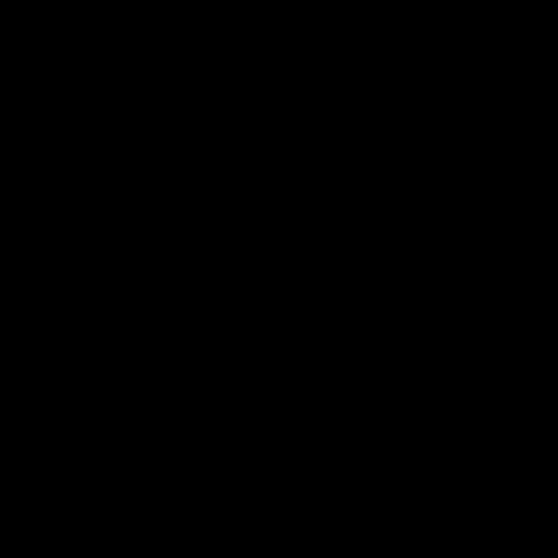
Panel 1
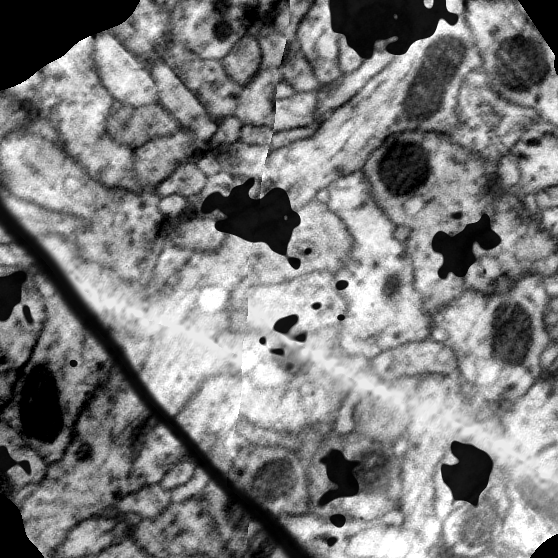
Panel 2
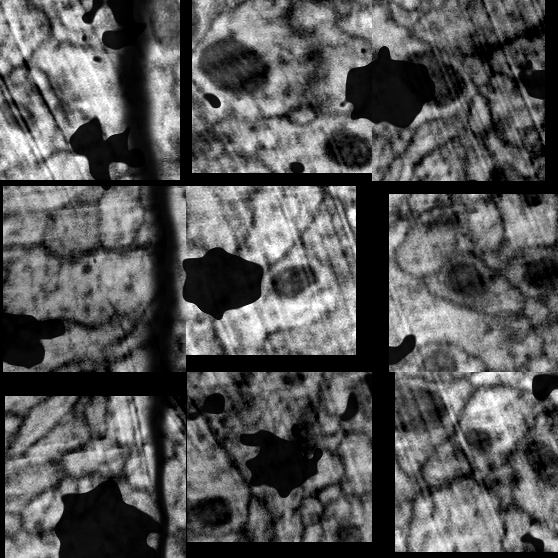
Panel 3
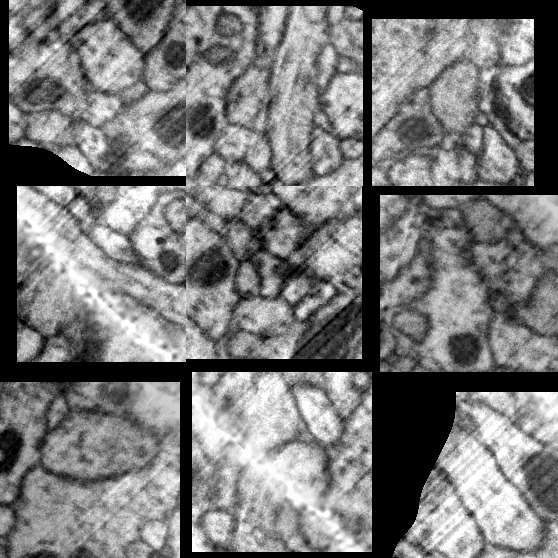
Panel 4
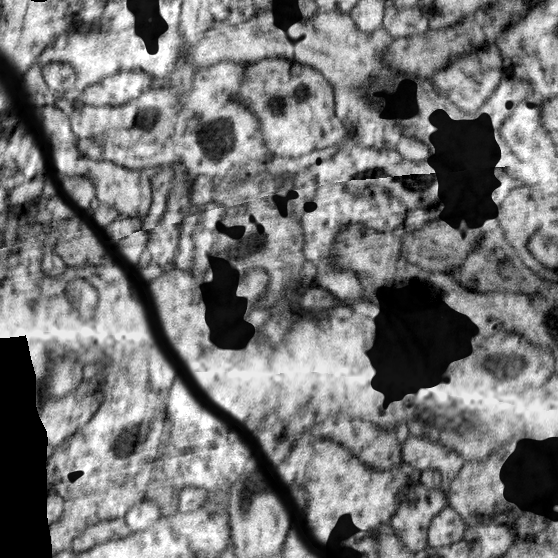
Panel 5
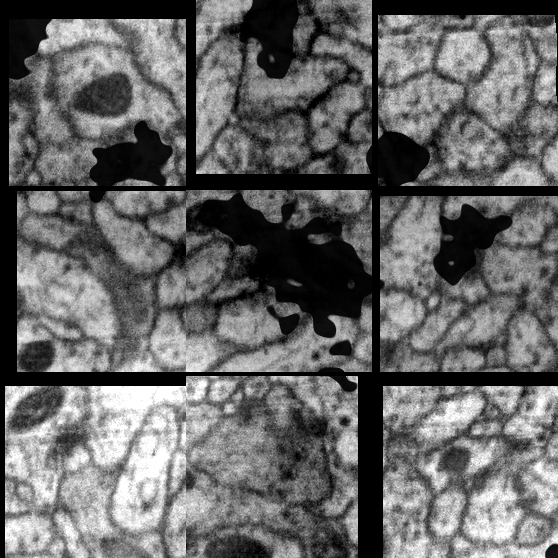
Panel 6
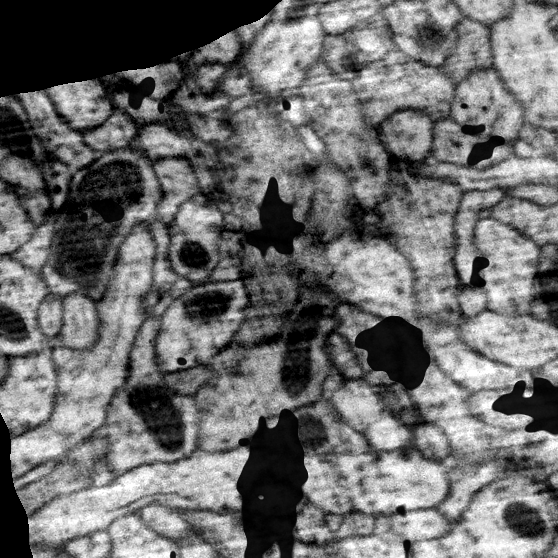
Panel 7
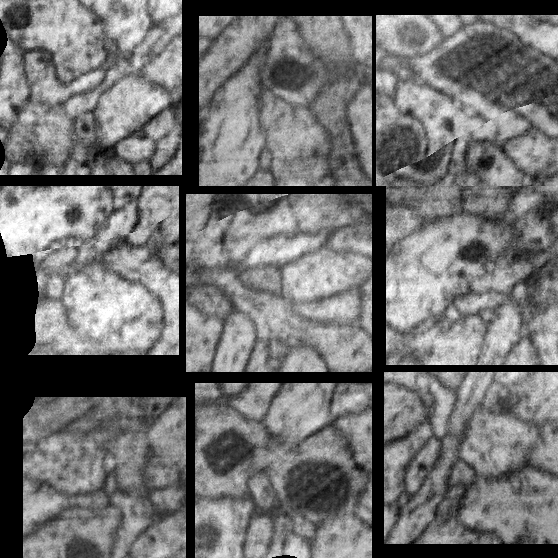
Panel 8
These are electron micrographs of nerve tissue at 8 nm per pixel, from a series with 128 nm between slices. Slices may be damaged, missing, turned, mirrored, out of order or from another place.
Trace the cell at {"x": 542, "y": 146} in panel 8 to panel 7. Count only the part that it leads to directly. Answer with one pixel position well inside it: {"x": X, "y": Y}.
{"x": 177, "y": 178}

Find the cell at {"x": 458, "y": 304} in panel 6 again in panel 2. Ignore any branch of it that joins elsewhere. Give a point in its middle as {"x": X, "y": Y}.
{"x": 242, "y": 62}

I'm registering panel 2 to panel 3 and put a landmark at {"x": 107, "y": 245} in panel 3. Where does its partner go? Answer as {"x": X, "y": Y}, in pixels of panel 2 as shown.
{"x": 150, "y": 145}

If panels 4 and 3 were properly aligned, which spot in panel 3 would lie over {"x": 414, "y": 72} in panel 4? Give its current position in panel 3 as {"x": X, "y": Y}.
{"x": 403, "y": 295}

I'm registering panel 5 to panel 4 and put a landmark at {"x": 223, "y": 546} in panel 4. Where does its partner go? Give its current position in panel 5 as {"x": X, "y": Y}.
{"x": 275, "y": 454}

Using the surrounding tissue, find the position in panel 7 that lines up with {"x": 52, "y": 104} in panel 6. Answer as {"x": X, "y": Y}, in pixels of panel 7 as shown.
{"x": 177, "y": 448}

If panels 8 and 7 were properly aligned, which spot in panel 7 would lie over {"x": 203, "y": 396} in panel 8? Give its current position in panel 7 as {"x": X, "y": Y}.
{"x": 520, "y": 427}

